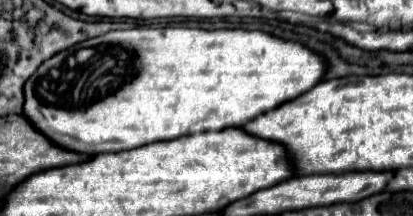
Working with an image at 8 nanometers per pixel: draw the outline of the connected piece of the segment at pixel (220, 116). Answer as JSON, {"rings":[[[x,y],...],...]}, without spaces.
{"rings":[[[164,27],[164,29],[128,29],[128,31],[110,31],[106,35],[76,43],[60,53],[56,57],[50,57],[36,69],[36,73],[24,83],[24,115],[40,133],[48,133],[50,141],[56,141],[62,149],[76,149],[76,153],[88,153],[100,155],[108,151],[124,151],[132,147],[142,147],[146,143],[154,141],[168,141],[182,135],[202,133],[202,131],[222,131],[228,127],[240,127],[242,123],[254,119],[260,113],[266,113],[268,109],[274,109],[290,99],[296,99],[298,95],[312,89],[316,83],[322,81],[326,71],[324,59],[310,49],[302,47],[294,41],[282,41],[278,37],[272,37],[262,31],[242,31],[242,29],[216,29],[216,31],[204,31],[204,29],[186,29],[186,27]]]}

